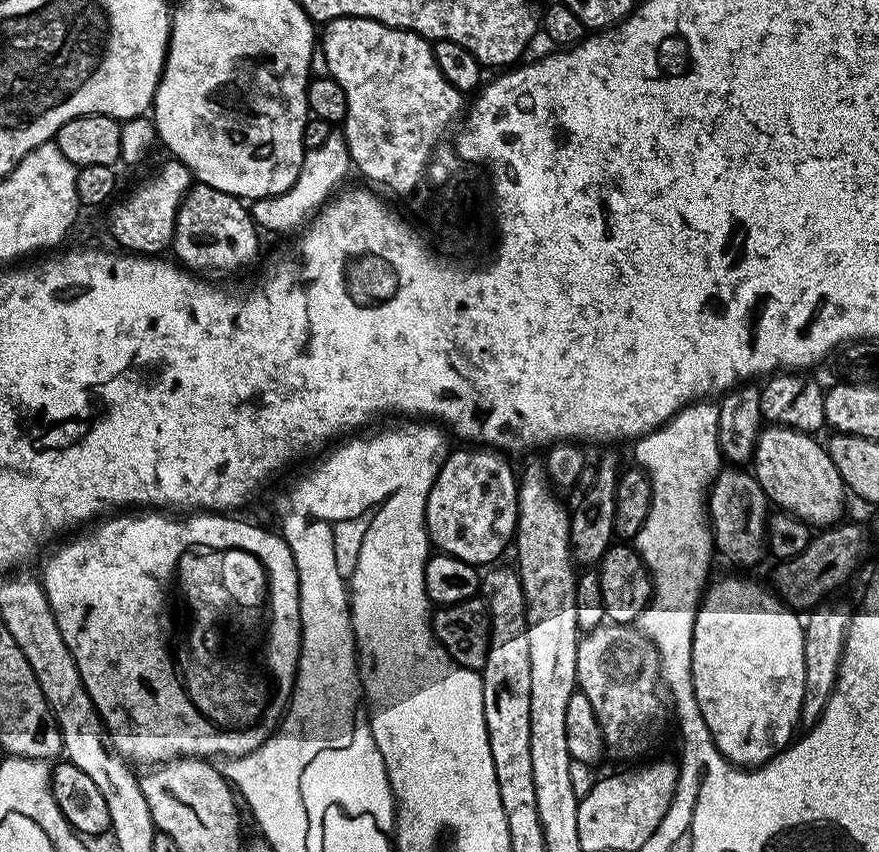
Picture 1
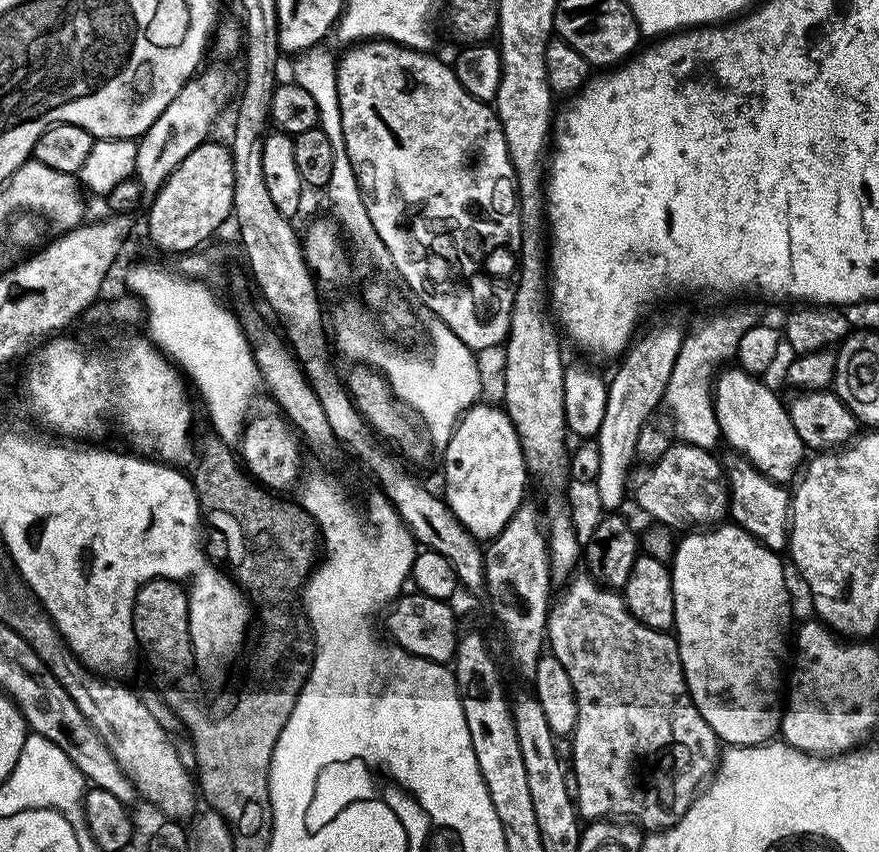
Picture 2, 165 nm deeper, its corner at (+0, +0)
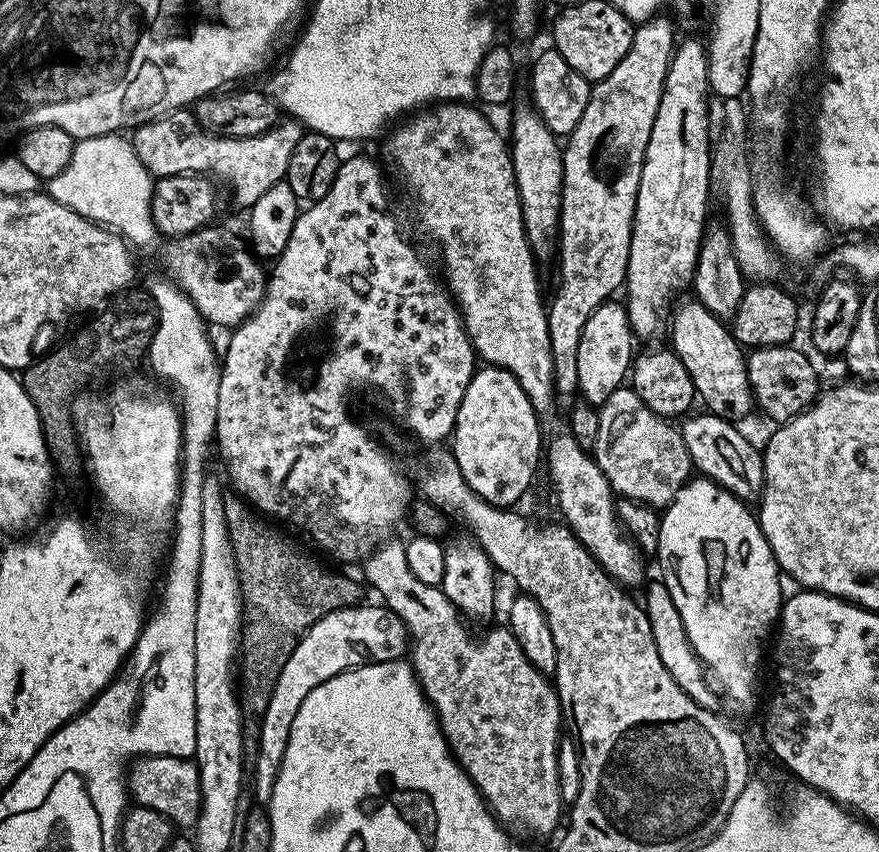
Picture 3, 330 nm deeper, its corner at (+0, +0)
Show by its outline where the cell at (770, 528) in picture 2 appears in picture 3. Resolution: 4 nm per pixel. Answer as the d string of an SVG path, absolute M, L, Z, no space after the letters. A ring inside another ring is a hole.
M701 411L701 416L689 415L679 425L680 436L684 439L686 450L692 459L692 467L701 477L713 480L719 488L725 488L731 496L737 496L745 502L756 502L760 499L760 492L764 488L764 458L759 447L755 448L733 421L722 416L713 416L711 412Z

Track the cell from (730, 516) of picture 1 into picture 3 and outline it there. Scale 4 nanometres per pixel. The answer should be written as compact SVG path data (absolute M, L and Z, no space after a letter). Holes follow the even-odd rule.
M631 386L614 390L614 394L599 405L598 411L598 430L590 452L613 493L617 497L634 498L657 510L667 508L694 472L679 427L654 414Z

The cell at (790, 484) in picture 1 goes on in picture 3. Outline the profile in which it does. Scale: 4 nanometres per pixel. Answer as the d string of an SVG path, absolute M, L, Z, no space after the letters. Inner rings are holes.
M689 298L685 304L679 304L675 305L670 316L670 332L672 328L670 347L672 351L678 354L678 358L682 358L682 366L686 366L686 374L690 374L690 378L694 382L697 397L702 401L702 404L704 400L703 407L713 416L722 416L726 420L740 422L740 419L748 411L753 411L754 408L752 387L748 384L748 366L742 345L733 338L729 325L725 321L719 320L697 299Z

